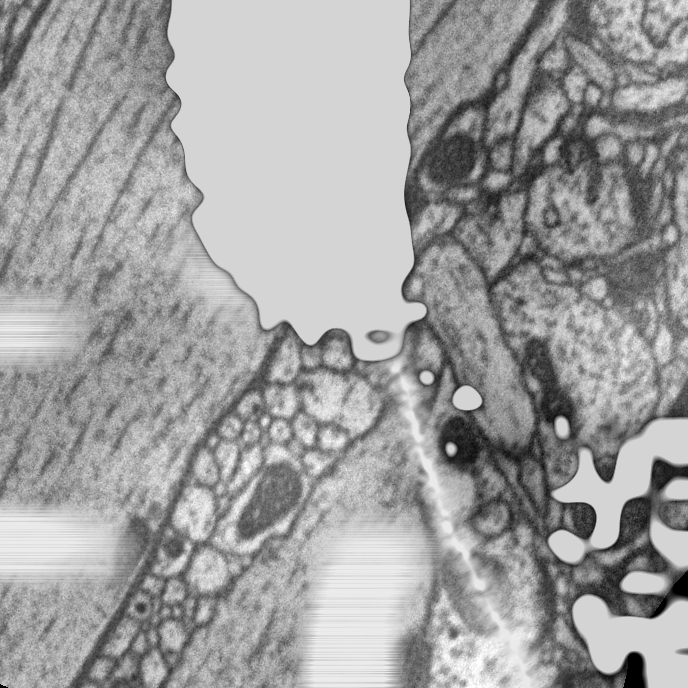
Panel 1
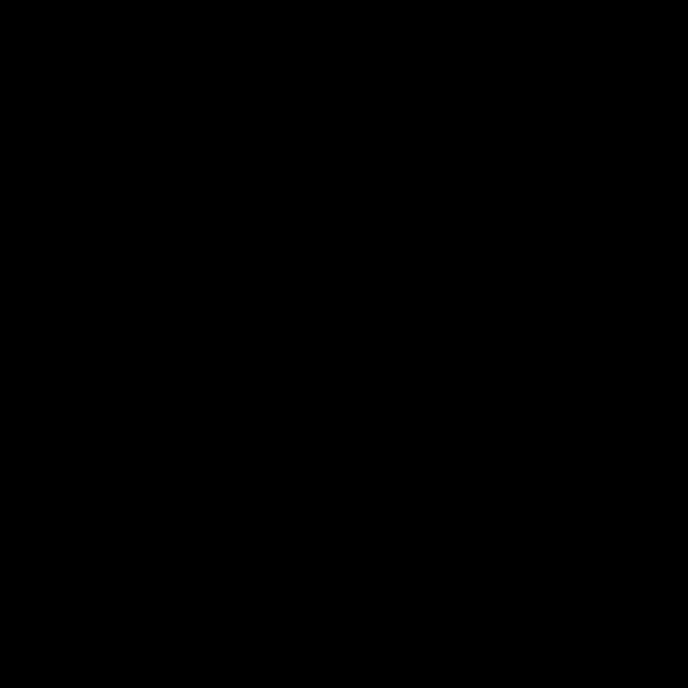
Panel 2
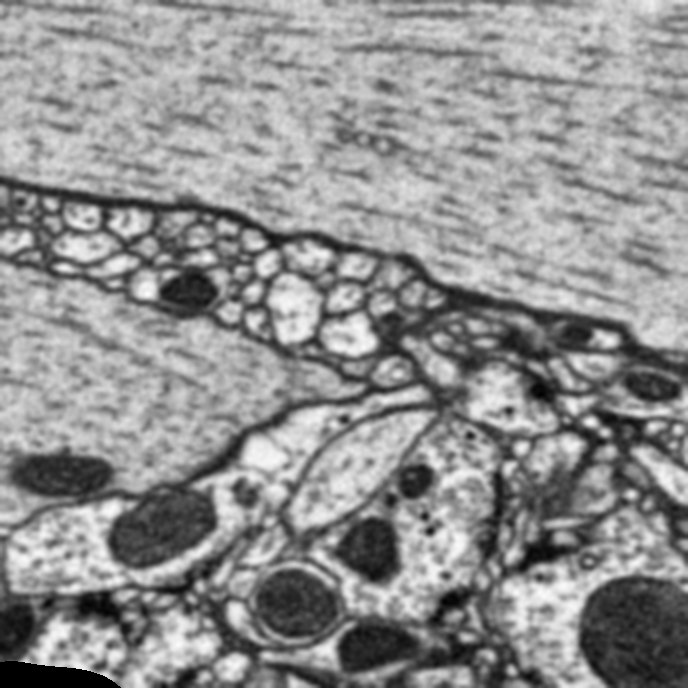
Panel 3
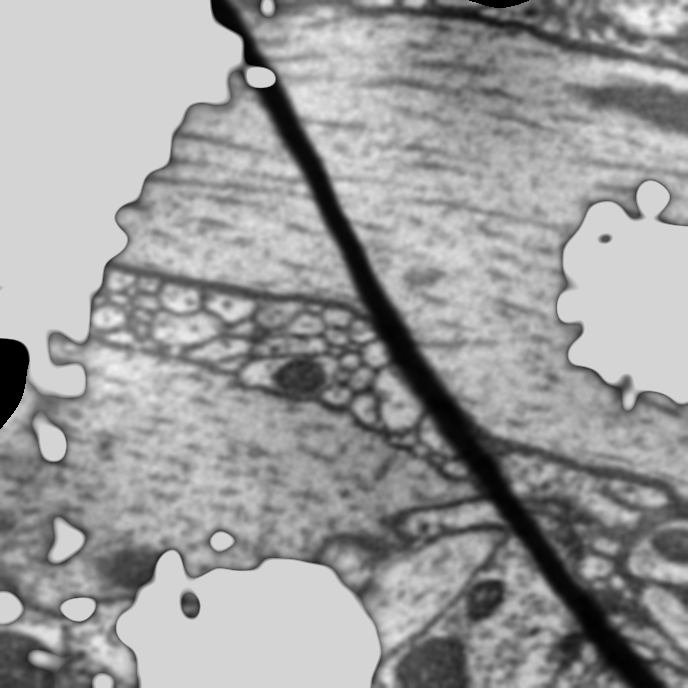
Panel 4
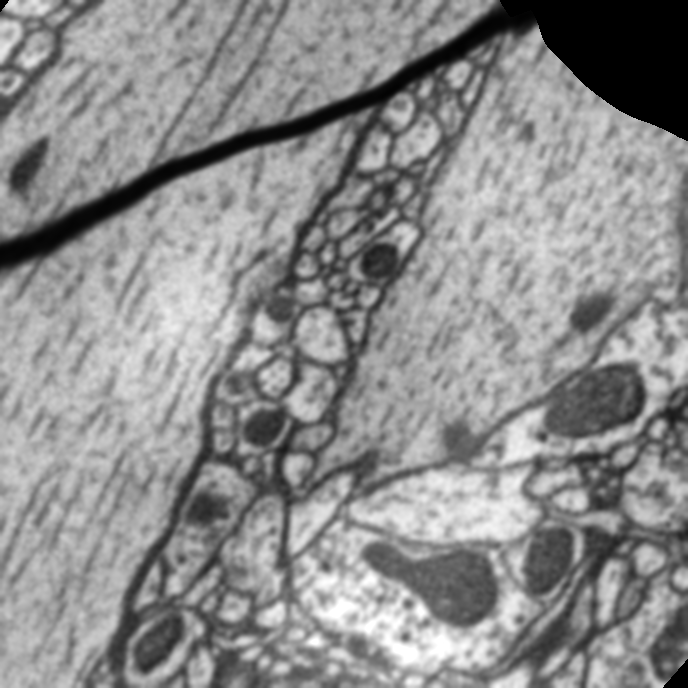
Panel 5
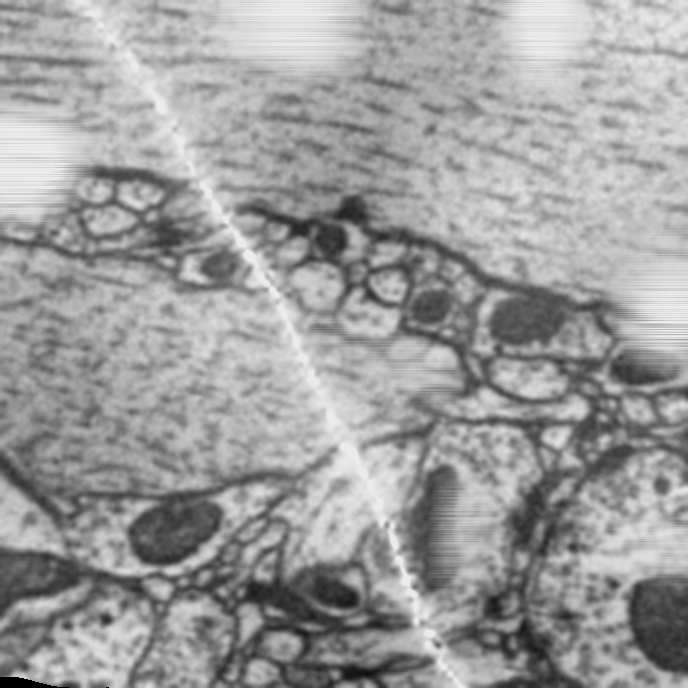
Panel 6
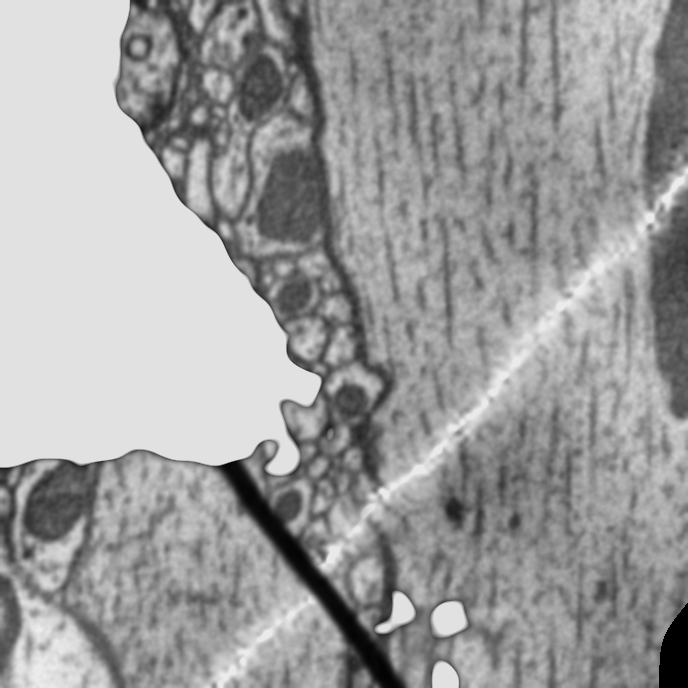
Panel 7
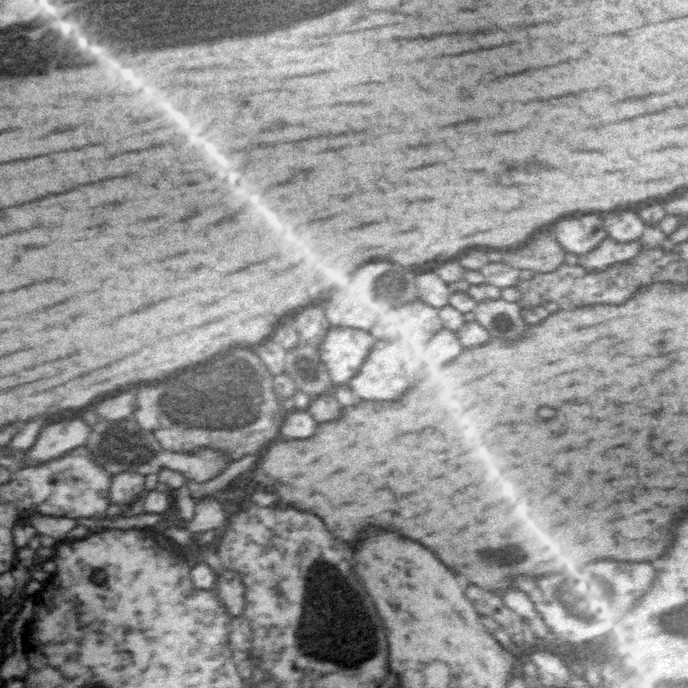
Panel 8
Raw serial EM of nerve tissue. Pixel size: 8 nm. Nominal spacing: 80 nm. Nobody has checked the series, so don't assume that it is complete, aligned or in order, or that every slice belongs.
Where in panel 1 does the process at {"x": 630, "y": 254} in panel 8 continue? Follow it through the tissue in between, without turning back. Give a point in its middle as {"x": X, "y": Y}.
{"x": 208, "y": 575}

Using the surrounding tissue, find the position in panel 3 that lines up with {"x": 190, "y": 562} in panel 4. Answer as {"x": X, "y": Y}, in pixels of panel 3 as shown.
{"x": 120, "y": 467}

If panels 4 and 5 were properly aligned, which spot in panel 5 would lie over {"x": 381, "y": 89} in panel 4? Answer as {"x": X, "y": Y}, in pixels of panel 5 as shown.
{"x": 89, "y": 140}

